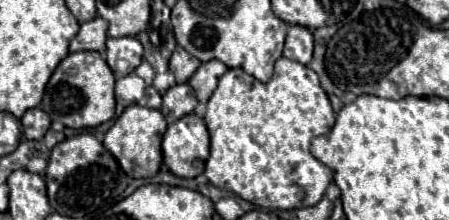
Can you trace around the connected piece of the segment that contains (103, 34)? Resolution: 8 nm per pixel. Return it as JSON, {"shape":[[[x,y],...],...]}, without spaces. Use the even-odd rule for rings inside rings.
{"shape":[[[95,17],[81,25],[79,33],[69,45],[69,51],[99,51],[105,55],[105,39],[107,39],[107,23],[101,17]]]}

